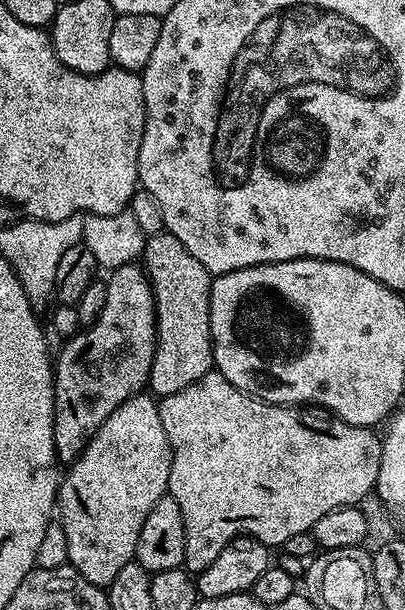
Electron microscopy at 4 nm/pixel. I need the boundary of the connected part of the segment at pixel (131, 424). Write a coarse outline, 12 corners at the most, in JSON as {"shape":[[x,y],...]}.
{"shape":[[159,403],[116,407],[60,481],[67,563],[110,585],[168,490]]}

